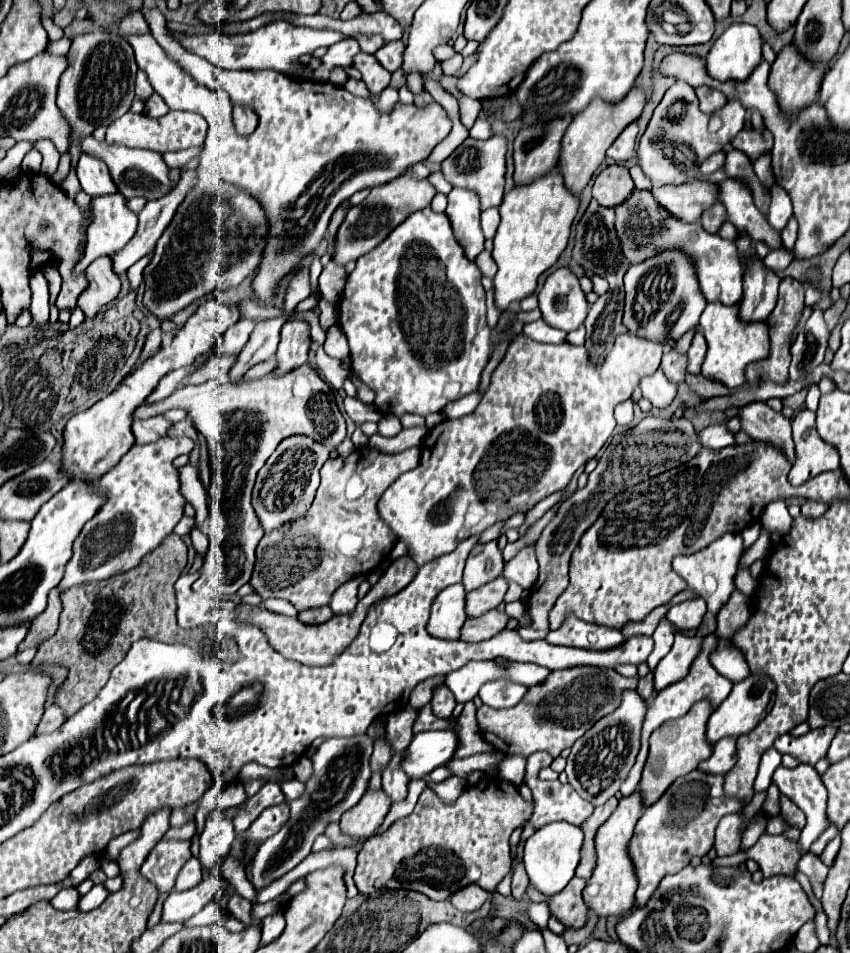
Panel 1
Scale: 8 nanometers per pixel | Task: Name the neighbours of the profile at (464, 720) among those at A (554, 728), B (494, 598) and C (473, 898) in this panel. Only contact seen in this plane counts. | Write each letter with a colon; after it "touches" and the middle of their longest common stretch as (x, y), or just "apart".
A: touches (479, 731)
B: apart
C: apart

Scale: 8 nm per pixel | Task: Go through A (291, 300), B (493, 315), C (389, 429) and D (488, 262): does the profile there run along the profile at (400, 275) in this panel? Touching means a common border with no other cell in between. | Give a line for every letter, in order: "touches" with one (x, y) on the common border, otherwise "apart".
A: apart
B: touches (485, 312)
C: touches (391, 414)
D: touches (478, 268)

